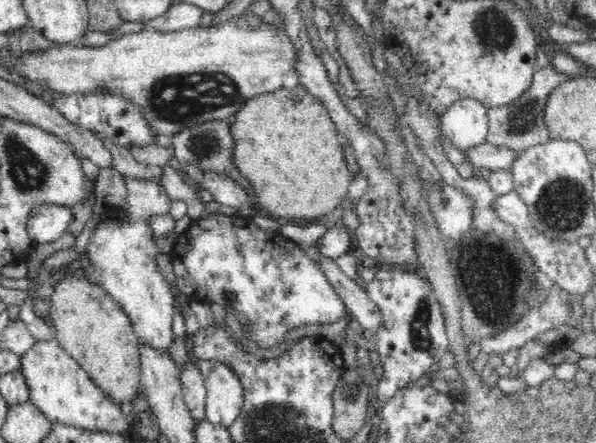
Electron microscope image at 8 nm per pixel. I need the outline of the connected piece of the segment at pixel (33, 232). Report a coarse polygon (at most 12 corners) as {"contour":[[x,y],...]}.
{"contour":[[42,204],[30,213],[26,231],[34,244],[66,233],[68,206]]}

